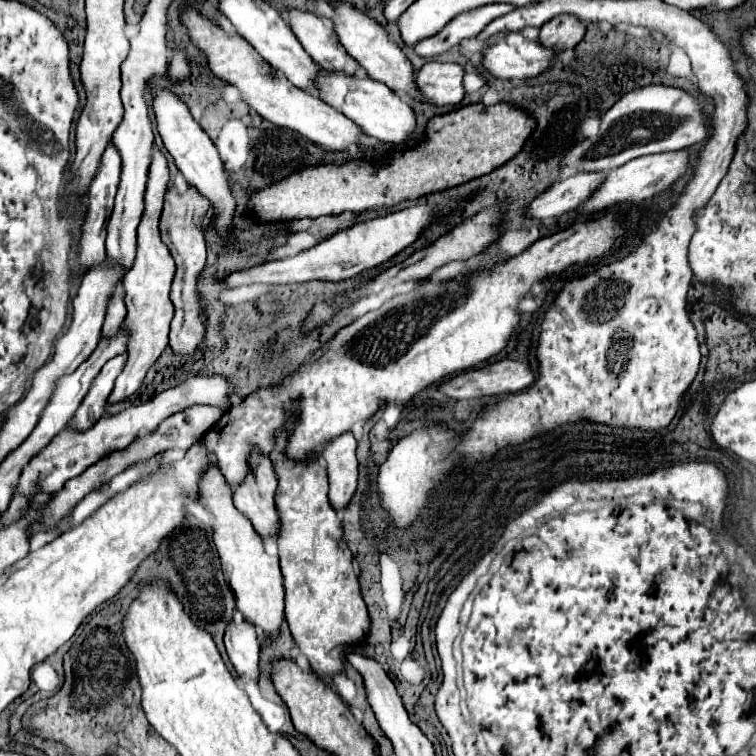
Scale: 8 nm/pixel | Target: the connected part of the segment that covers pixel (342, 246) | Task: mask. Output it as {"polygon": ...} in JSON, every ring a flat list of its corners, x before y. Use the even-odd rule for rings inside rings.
{"polygon":[[414,205,402,211,384,215,384,217,356,223,284,261,270,261,258,267,234,271,226,279,222,279,222,283,226,287,240,287,240,285,252,285,252,283,288,285,288,283,304,283,304,281,314,281,314,279,324,279,324,281,352,279,360,275,364,269,372,269,372,267,386,263,388,259,398,255,402,249,406,249,406,245,412,245,422,233,422,229,430,225,432,215,434,215,432,205]]}

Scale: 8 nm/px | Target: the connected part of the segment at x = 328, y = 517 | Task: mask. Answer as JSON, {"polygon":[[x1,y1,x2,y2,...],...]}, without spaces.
{"polygon":[[290,423,278,429,274,435,274,449,270,453,278,475,278,491,274,501,280,515,280,529,276,541,286,591,286,621,292,637,296,639,300,651,308,657,312,669,316,669,324,679,330,679,342,671,346,647,362,641,370,627,370,617,360,595,358,575,352,567,352,551,344,541,342,521,334,511,344,509,356,491,356,439,352,431,346,431,324,447,322,459,328,467,326,475,326,467,320,457,312,455,302,461,286,457,284,449,286,437,290,437,290,433]]}

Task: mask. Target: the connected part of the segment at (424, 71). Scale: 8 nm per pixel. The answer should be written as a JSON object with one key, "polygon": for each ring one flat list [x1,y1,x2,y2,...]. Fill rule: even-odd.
{"polygon":[[424,63,416,73,416,85,426,103,444,107,458,105,464,97,464,71,456,63]]}

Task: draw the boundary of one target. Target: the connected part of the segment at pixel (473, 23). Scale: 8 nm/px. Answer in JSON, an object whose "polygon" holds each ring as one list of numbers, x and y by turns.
{"polygon":[[504,3,504,5,484,5,484,7,478,7,470,13,462,13,458,17,454,17,454,21,450,21,440,33,418,41,414,45,414,49,422,57,440,55,440,53,456,47,462,39,478,35,486,23,490,23,492,19,502,17,510,11,514,11,514,5]]}

